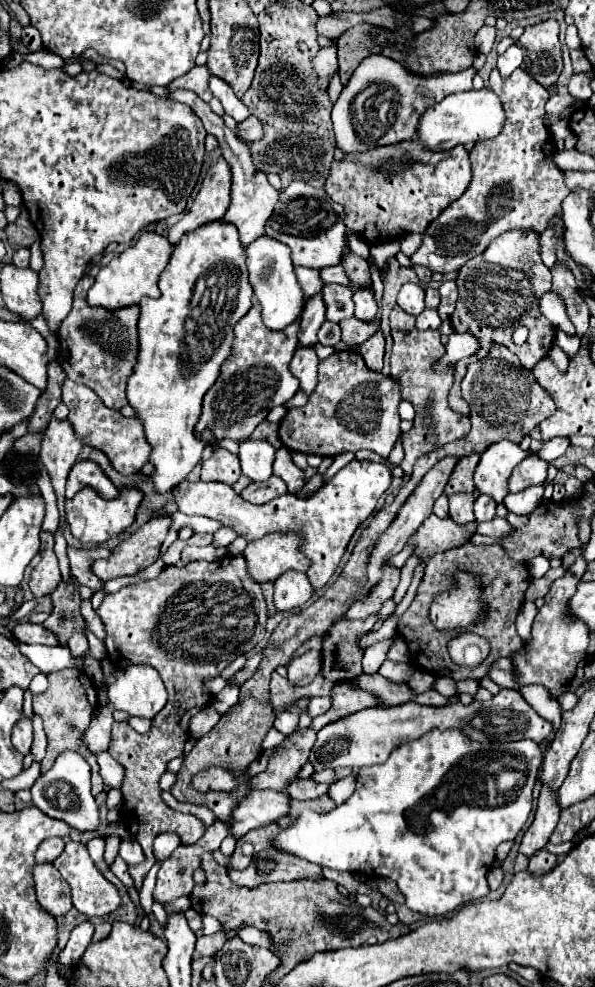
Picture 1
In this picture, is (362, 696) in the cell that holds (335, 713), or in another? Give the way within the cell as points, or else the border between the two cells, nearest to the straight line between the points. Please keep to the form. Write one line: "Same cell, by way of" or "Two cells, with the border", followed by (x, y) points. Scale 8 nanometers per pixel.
Same cell, by way of (352, 706)

